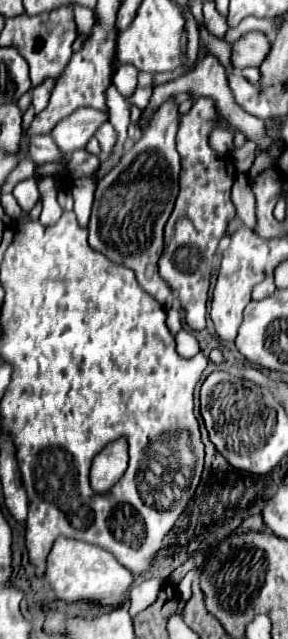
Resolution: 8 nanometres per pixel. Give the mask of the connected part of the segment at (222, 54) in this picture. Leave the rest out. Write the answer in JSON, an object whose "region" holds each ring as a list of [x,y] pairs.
{"region":[[[203,22],[199,24],[199,38],[201,38],[201,44],[209,46],[209,52],[215,54],[215,56],[219,58],[219,62],[221,62],[227,70],[231,70],[231,66],[227,64],[227,62],[229,62],[229,56],[231,56],[231,44],[225,42],[225,40],[219,40],[219,38],[213,36],[213,34],[209,34],[209,30],[205,30],[205,24],[203,24]]]}

